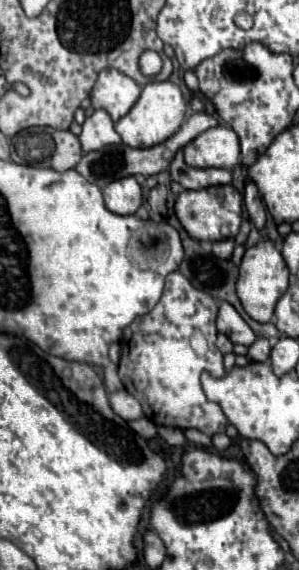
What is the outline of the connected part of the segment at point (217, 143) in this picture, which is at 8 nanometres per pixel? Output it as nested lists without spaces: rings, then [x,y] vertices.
[[[217,125],[187,143],[183,153],[189,167],[231,169],[239,161],[239,137],[231,127]]]

